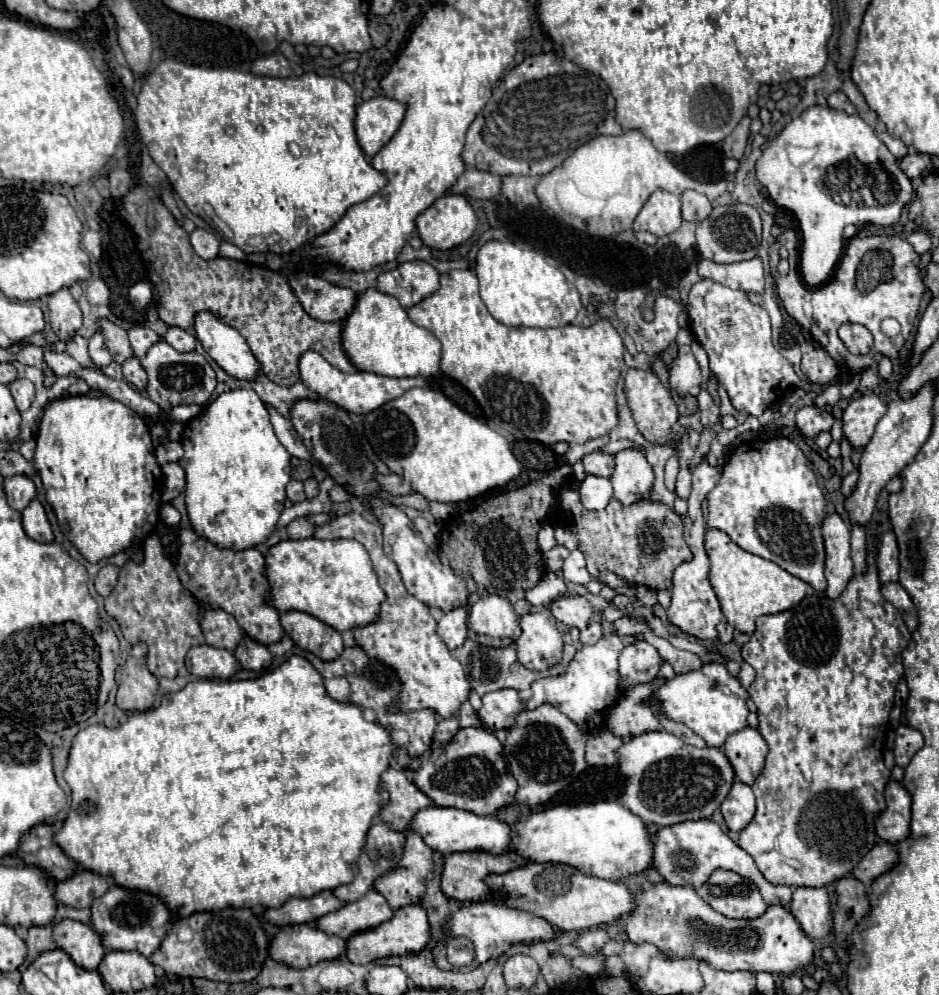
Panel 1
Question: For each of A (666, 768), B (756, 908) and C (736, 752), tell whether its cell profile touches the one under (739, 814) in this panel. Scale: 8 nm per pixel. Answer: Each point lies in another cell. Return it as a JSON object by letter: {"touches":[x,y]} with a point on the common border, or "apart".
{"A":{"touches":[726,795]},"B":"apart","C":{"touches":[743,783]}}

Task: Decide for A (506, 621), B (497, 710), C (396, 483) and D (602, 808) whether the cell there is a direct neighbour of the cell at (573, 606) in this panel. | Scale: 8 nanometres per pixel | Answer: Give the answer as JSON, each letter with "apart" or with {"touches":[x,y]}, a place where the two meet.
{"A":"apart","B":"apart","C":"apart","D":"apart"}

